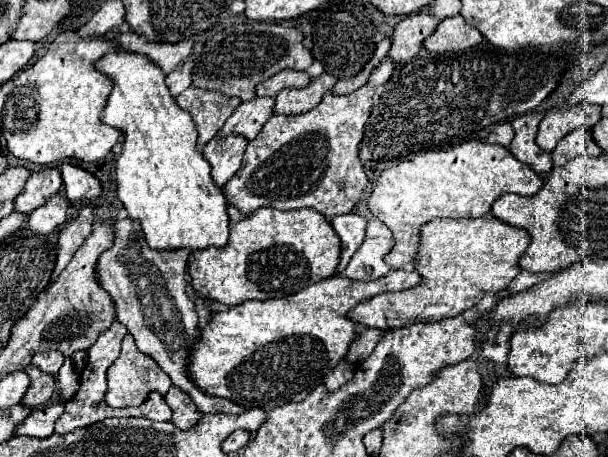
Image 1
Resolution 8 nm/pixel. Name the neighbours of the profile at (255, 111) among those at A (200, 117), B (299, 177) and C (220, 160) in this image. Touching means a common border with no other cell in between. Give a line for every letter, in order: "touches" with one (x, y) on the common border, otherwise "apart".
A: touches (226, 119)
B: touches (261, 128)
C: touches (234, 134)

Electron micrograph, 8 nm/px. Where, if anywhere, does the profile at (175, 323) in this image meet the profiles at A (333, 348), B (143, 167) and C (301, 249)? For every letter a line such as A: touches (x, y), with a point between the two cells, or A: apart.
A: touches (198, 387)
B: touches (170, 250)
C: touches (186, 270)

